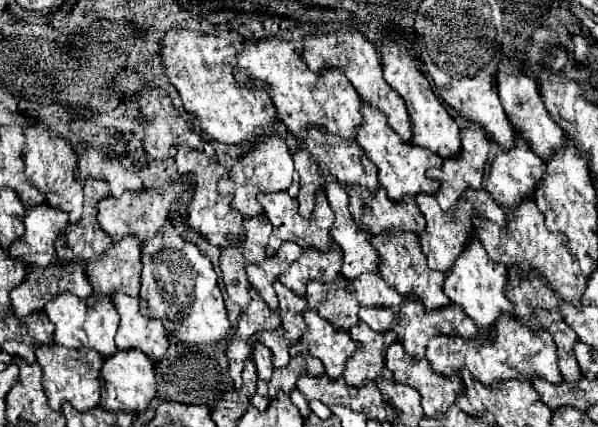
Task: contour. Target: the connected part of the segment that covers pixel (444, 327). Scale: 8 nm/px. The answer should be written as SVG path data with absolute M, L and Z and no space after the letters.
M405 299L403 307L369 307L359 311L359 319L363 323L367 323L371 329L385 333L385 331L395 331L399 337L399 343L403 345L405 353L411 355L413 359L423 359L425 357L425 349L427 349L427 341L439 335L459 335L463 339L475 339L477 337L477 327L475 323L471 323L471 319L467 319L463 315L463 311L459 311L459 307L455 307L455 303L451 303L451 307L443 307L443 311L435 311L435 313L423 313L423 305L415 299Z

